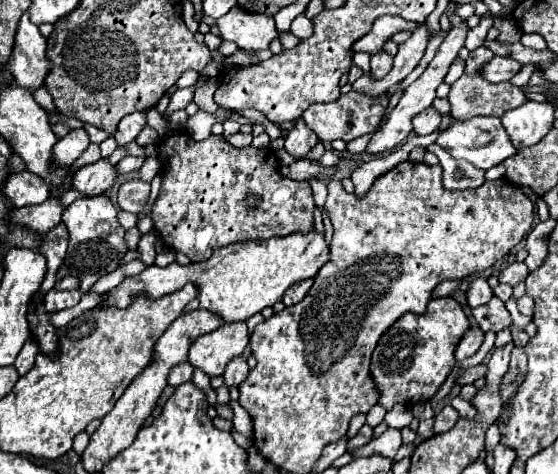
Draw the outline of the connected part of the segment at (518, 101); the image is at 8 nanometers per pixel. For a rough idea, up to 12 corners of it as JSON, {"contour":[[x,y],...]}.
{"contour":[[479,47],[451,85],[451,115],[503,117],[527,97],[513,83],[489,83],[481,67],[494,56]]}

